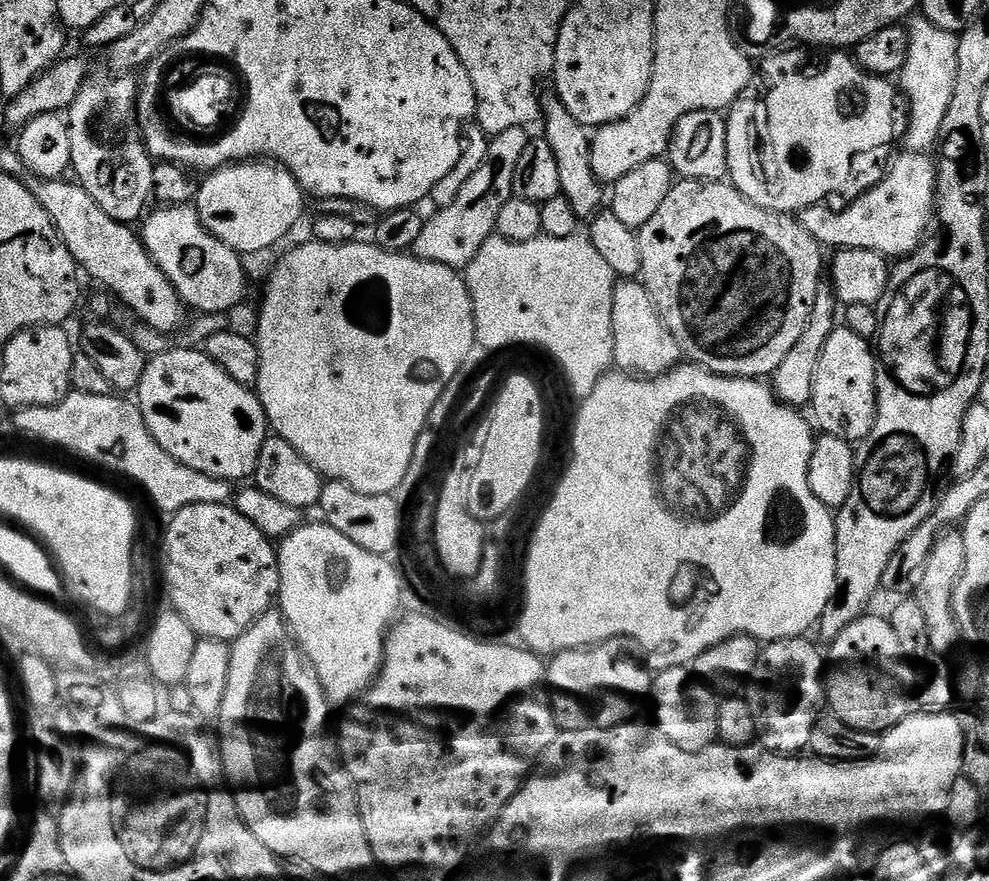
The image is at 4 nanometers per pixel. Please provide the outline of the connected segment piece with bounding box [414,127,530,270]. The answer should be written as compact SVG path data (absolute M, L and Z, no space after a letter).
M527 127L502 130L502 134L489 139L486 160L478 170L474 170L474 174L470 174L462 190L458 190L458 198L454 198L450 206L436 208L433 216L425 219L422 234L418 234L415 255L457 270L467 268L474 254L478 254L478 250L482 250L484 243L494 235L498 213L514 195L514 170L518 170L522 150L526 150L528 145L528 132Z

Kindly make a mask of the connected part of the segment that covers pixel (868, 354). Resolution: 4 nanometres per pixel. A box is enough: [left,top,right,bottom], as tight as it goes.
[810,326,877,442]

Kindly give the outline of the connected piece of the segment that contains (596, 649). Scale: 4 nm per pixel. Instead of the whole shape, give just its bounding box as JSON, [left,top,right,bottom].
[546,642,654,729]

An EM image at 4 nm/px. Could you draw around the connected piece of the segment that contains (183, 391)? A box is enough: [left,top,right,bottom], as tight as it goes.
[138,347,270,482]

